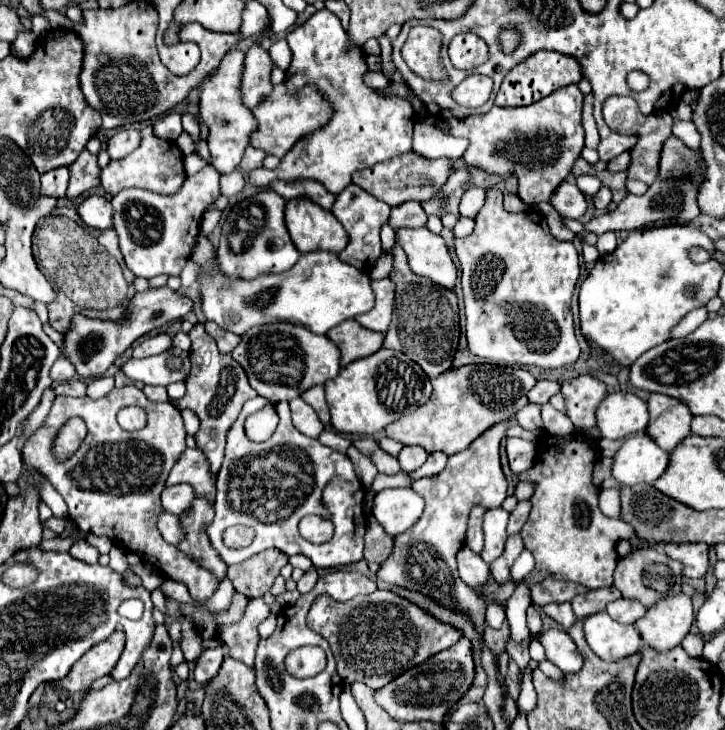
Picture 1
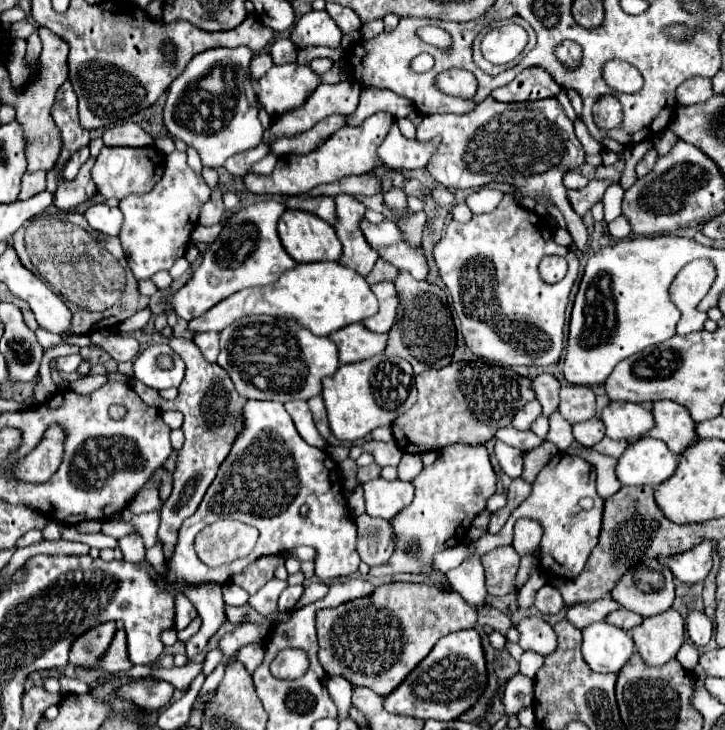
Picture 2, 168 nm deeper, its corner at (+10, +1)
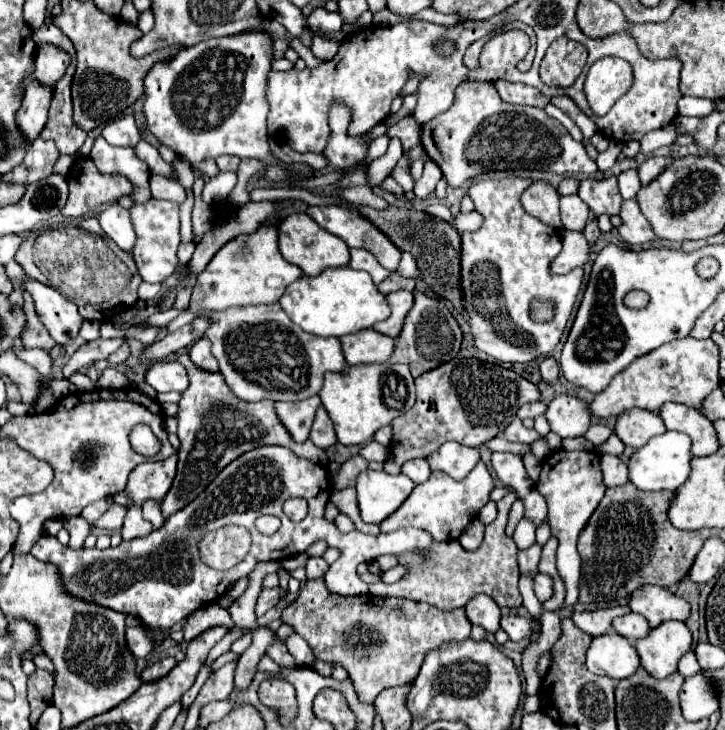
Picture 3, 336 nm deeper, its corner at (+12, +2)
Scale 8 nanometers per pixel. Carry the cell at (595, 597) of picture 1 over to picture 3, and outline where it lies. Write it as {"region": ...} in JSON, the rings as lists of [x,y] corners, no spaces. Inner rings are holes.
{"region":[[[614,606],[614,608],[606,608],[606,610],[594,610],[594,612],[574,612],[572,620],[586,634],[600,636],[600,634],[612,630],[612,620],[616,616],[622,616],[628,612],[630,612],[628,606]]]}

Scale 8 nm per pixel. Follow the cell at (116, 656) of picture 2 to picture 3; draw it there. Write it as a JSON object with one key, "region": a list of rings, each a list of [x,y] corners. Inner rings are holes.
{"region":[[[128,616],[126,620],[126,644],[130,654],[136,660],[146,658],[146,654],[152,652],[152,646],[148,644],[148,638],[144,636],[144,632],[140,632],[140,622],[134,616]]]}

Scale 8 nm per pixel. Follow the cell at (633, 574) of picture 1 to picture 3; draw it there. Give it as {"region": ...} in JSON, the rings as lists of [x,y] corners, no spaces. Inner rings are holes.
{"region":[[[644,584],[636,588],[628,602],[630,610],[642,614],[648,624],[654,628],[664,620],[686,620],[690,614],[690,606],[686,600],[672,596],[670,590],[654,584]]]}

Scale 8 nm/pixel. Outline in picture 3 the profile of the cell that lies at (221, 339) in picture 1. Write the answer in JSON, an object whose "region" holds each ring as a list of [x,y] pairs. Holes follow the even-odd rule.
{"region":[[[200,338],[192,348],[190,348],[190,358],[196,366],[208,370],[208,372],[216,372],[218,370],[218,360],[212,356],[210,352],[210,342],[208,338]]]}

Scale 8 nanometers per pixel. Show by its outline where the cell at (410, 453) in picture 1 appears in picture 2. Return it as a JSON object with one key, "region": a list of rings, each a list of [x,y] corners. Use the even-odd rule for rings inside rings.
{"region":[[[404,453],[400,465],[398,465],[398,477],[402,481],[412,481],[420,471],[424,469],[422,465],[422,457],[420,455],[410,455],[410,453]]]}

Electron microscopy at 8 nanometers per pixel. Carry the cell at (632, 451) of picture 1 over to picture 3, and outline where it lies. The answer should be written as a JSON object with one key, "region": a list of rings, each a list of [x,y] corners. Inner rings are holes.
{"region":[[[664,432],[654,436],[646,446],[634,450],[628,460],[628,478],[640,490],[676,490],[690,474],[690,438],[680,432]]]}

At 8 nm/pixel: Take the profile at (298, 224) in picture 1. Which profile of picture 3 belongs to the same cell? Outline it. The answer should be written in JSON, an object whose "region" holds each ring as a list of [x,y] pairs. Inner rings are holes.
{"region":[[[292,212],[278,224],[278,236],[280,236],[280,254],[290,262],[302,268],[306,276],[316,276],[322,270],[330,266],[344,266],[350,260],[348,246],[338,236],[330,234],[328,230],[320,228],[308,214],[304,212]]]}

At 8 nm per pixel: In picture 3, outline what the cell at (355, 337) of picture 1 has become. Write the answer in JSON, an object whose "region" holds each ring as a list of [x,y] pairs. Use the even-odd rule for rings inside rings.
{"region":[[[372,328],[340,336],[340,342],[348,364],[386,362],[394,348],[394,338],[374,332]]]}

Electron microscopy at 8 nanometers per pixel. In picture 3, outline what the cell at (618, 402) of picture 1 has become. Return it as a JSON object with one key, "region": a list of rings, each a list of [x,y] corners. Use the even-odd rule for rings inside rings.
{"region":[[[640,408],[624,410],[616,418],[616,426],[614,426],[614,434],[630,448],[640,448],[650,438],[664,434],[664,432],[666,432],[666,428],[664,428],[664,422],[660,420],[660,416],[656,412],[648,412],[648,410],[640,410]]]}

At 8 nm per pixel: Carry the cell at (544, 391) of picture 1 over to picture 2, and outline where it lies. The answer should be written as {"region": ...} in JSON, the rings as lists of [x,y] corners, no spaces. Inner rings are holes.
{"region":[[[542,373],[532,381],[532,387],[538,393],[538,401],[544,409],[544,415],[550,417],[558,409],[558,393],[560,393],[558,379],[550,373]]]}

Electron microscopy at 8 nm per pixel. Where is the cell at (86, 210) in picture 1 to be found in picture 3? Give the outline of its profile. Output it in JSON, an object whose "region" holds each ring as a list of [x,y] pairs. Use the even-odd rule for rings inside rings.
{"region":[[[112,204],[104,212],[100,212],[98,222],[100,222],[102,230],[124,252],[130,252],[132,250],[132,244],[136,242],[136,234],[134,234],[134,228],[132,228],[132,222],[130,222],[130,216],[128,216],[128,210],[126,208],[122,208],[118,204]]]}

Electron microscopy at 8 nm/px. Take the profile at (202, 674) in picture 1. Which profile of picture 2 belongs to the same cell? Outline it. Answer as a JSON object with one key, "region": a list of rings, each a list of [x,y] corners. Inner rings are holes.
{"region":[[[212,649],[204,659],[204,675],[210,675],[220,665],[222,657],[224,657],[224,653],[220,649]]]}

